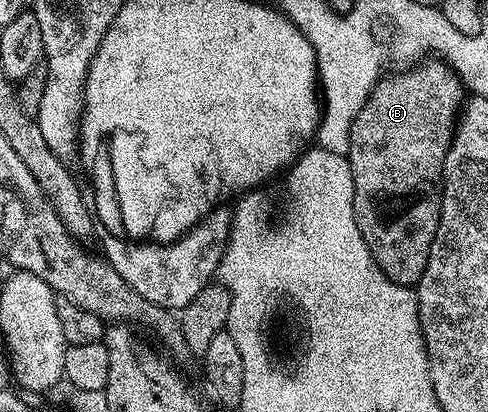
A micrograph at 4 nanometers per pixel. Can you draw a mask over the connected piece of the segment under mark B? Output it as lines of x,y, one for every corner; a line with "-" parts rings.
423,61
415,66
399,69
383,77
383,79
374,86
372,93
368,97
368,101
364,101
360,113
352,121
348,158
351,167
352,181
355,187
354,216
356,217
356,225
364,237
364,241
368,245
368,249
376,261
376,265
393,283
399,283
405,287
414,287
421,281
424,269
428,265
432,241
436,237
436,229
438,228
438,215
442,211
442,188
440,186
442,182
442,166
444,165
444,157
450,148
450,142
454,139
454,129
462,110
463,102
464,88
461,79
459,79
454,70
452,70
447,63
441,61

